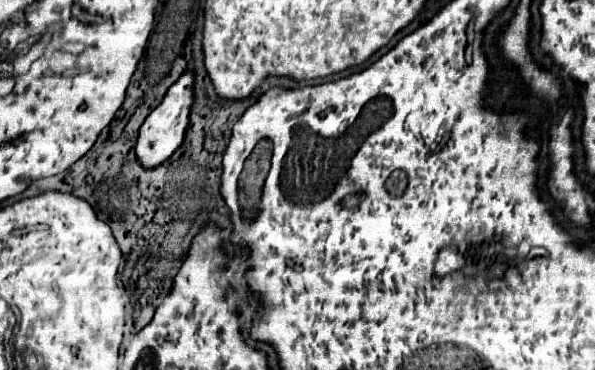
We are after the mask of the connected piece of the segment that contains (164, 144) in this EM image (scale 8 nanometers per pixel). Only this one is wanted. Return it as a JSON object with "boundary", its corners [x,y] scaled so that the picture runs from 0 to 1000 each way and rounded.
{"boundary":[[[311,192],[294,230],[281,246],[277,268],[264,295],[254,300],[254,311],[244,322],[244,332],[234,349],[234,376],[230,376],[230,435],[240,446],[240,457],[261,457],[271,441],[277,441],[308,386],[308,365],[318,332],[318,300],[324,278],[324,197]]]}

